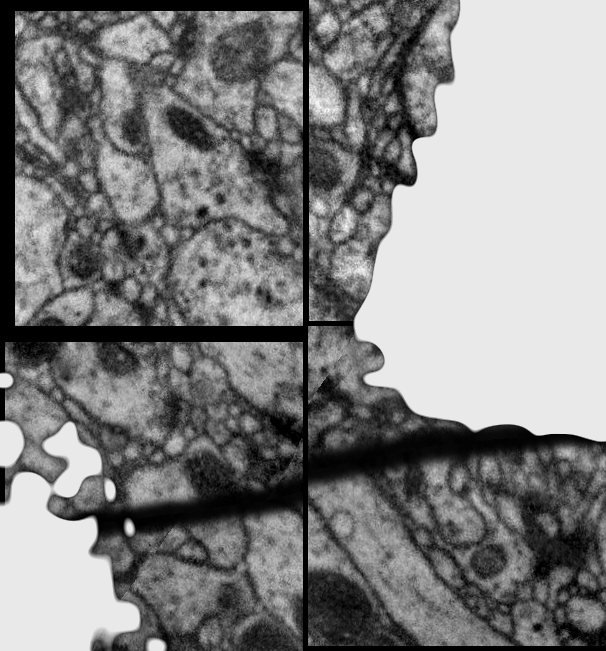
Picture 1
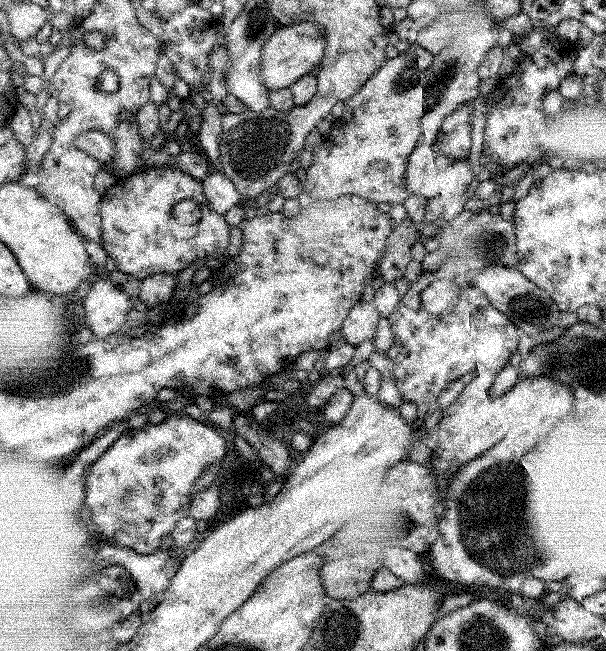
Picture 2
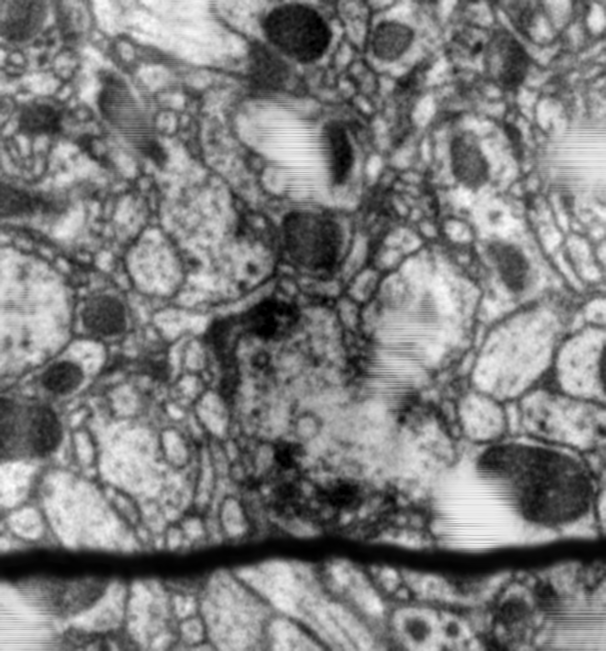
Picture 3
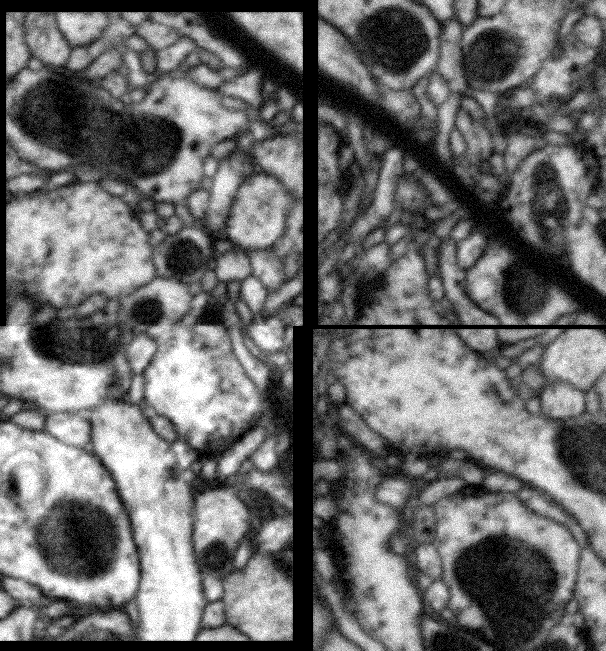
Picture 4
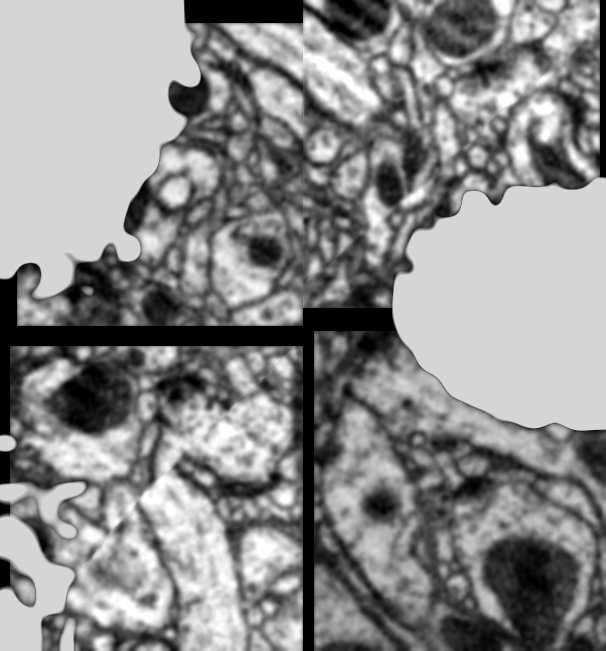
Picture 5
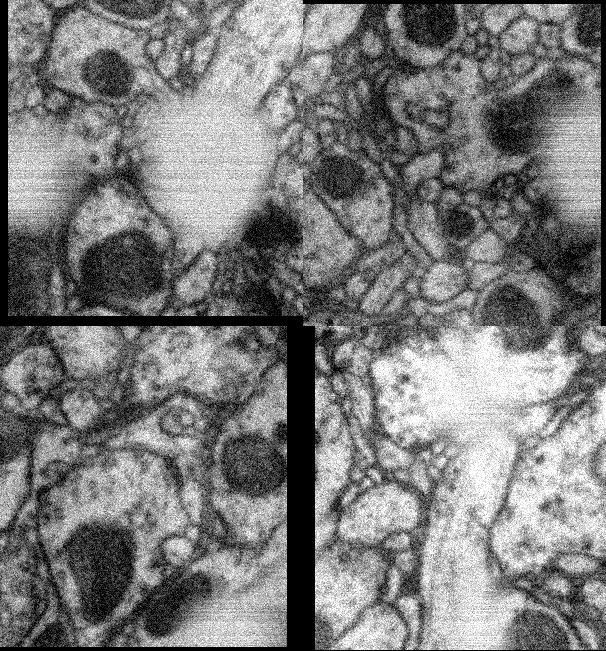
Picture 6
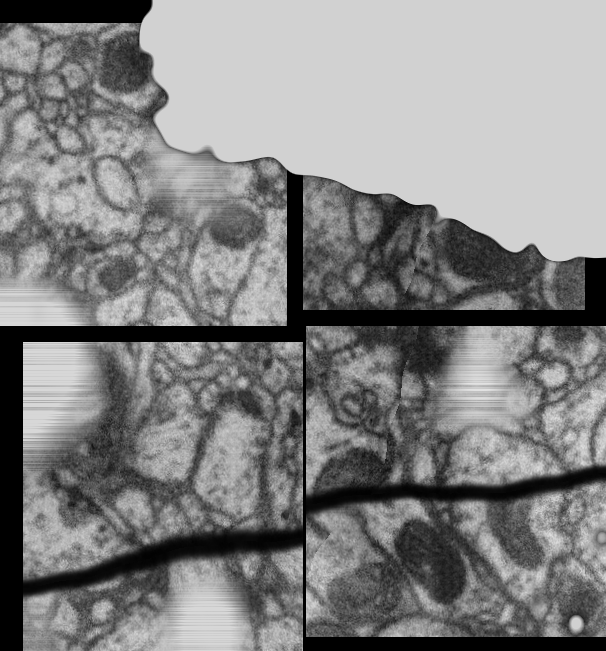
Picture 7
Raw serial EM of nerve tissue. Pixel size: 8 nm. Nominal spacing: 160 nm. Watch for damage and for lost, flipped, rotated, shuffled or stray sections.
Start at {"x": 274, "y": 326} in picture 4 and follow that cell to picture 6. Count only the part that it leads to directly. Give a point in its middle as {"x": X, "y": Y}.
{"x": 390, "y": 279}

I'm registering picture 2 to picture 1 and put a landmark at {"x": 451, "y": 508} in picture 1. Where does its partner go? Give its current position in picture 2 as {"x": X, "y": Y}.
{"x": 126, "y": 562}

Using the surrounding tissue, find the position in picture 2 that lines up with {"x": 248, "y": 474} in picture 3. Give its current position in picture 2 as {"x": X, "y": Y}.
{"x": 331, "y": 370}

